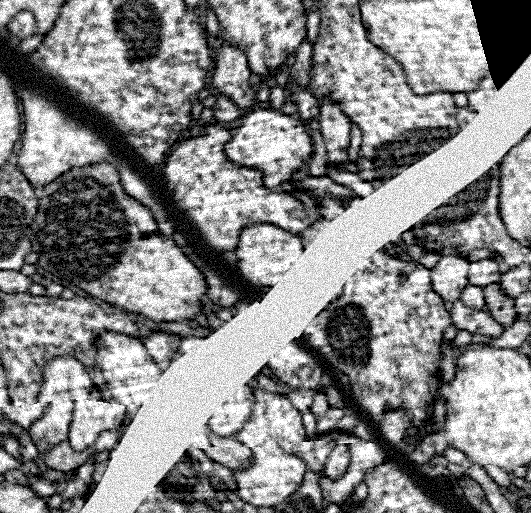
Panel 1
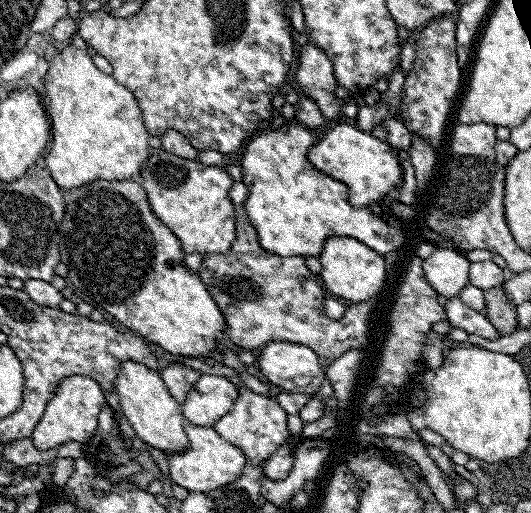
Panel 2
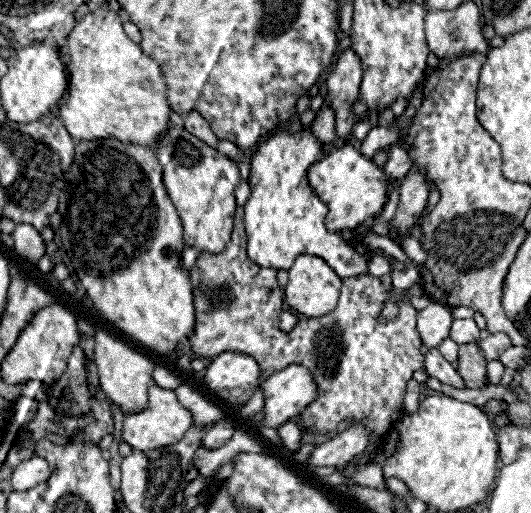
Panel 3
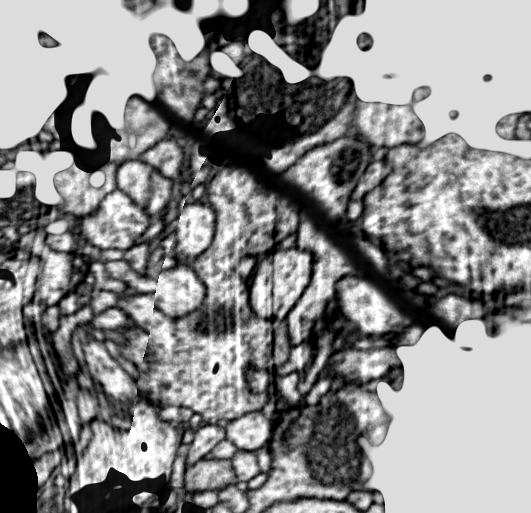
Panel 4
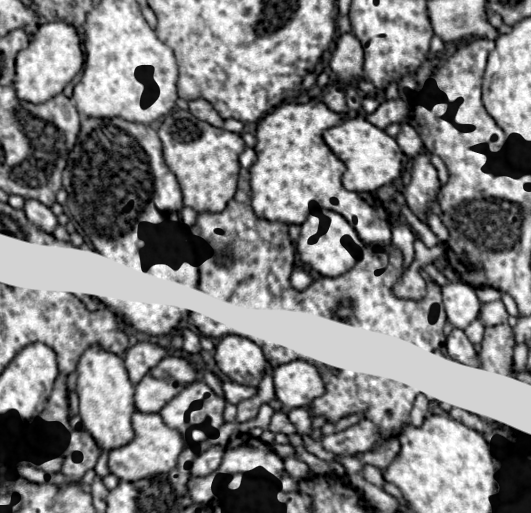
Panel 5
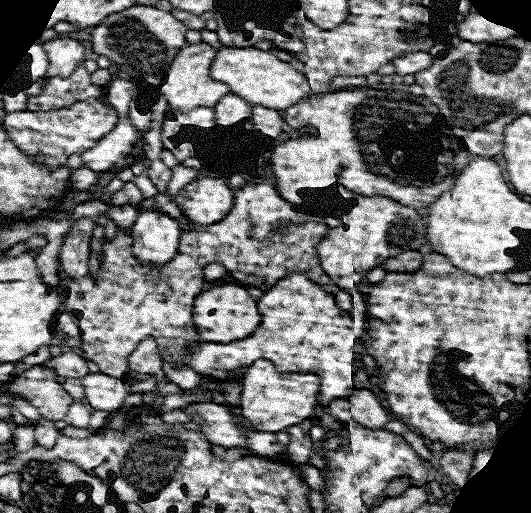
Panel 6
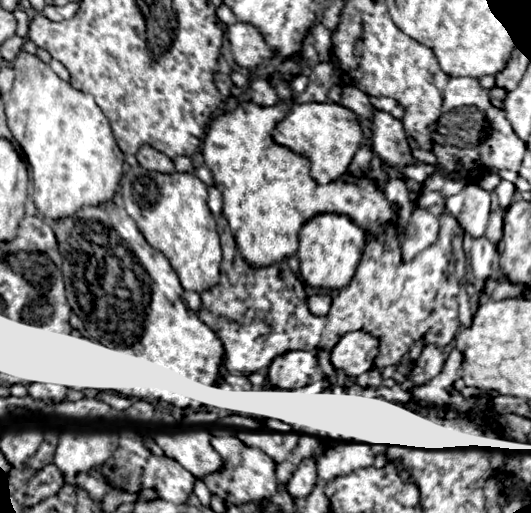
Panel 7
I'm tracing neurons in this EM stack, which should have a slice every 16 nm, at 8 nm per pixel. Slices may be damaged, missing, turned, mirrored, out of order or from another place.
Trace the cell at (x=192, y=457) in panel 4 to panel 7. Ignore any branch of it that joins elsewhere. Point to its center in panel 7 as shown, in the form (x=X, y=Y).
(x=483, y=258)

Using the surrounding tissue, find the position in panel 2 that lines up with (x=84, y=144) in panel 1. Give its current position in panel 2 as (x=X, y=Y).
(x=111, y=161)

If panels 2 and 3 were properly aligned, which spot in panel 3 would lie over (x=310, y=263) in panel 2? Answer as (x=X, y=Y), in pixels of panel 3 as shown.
(x=280, y=276)

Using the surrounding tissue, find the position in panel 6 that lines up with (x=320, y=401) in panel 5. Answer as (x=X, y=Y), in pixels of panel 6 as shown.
(x=127, y=244)

